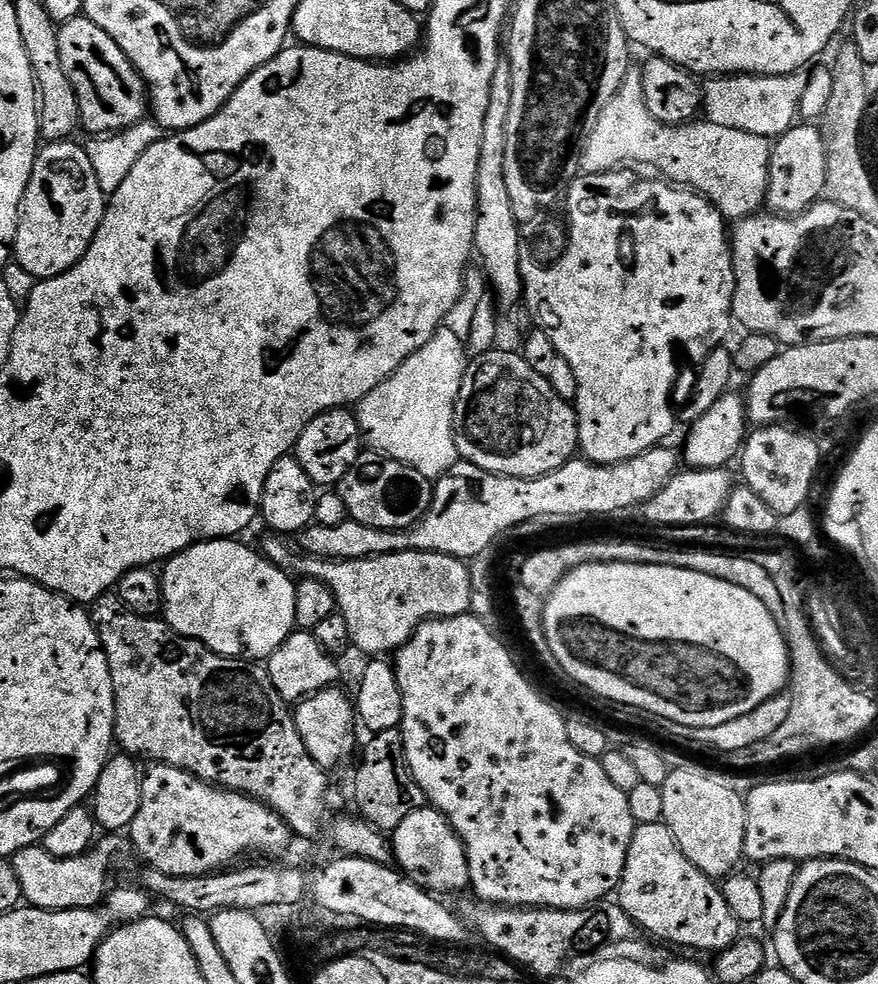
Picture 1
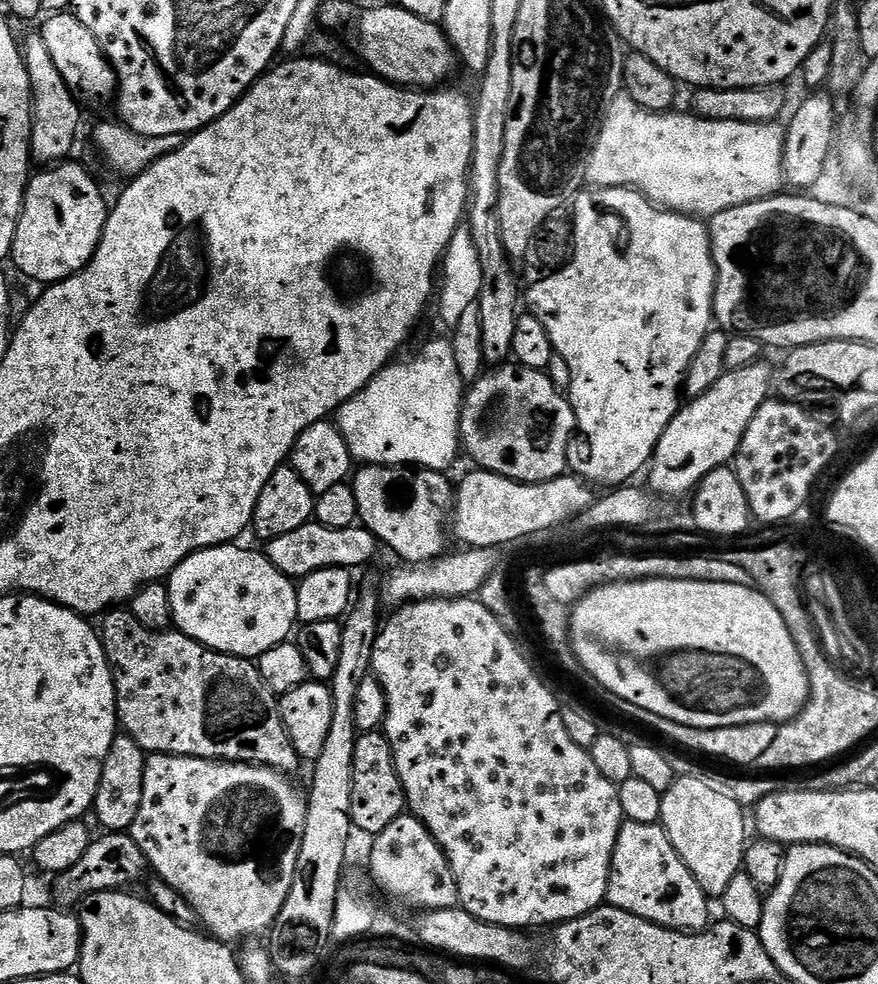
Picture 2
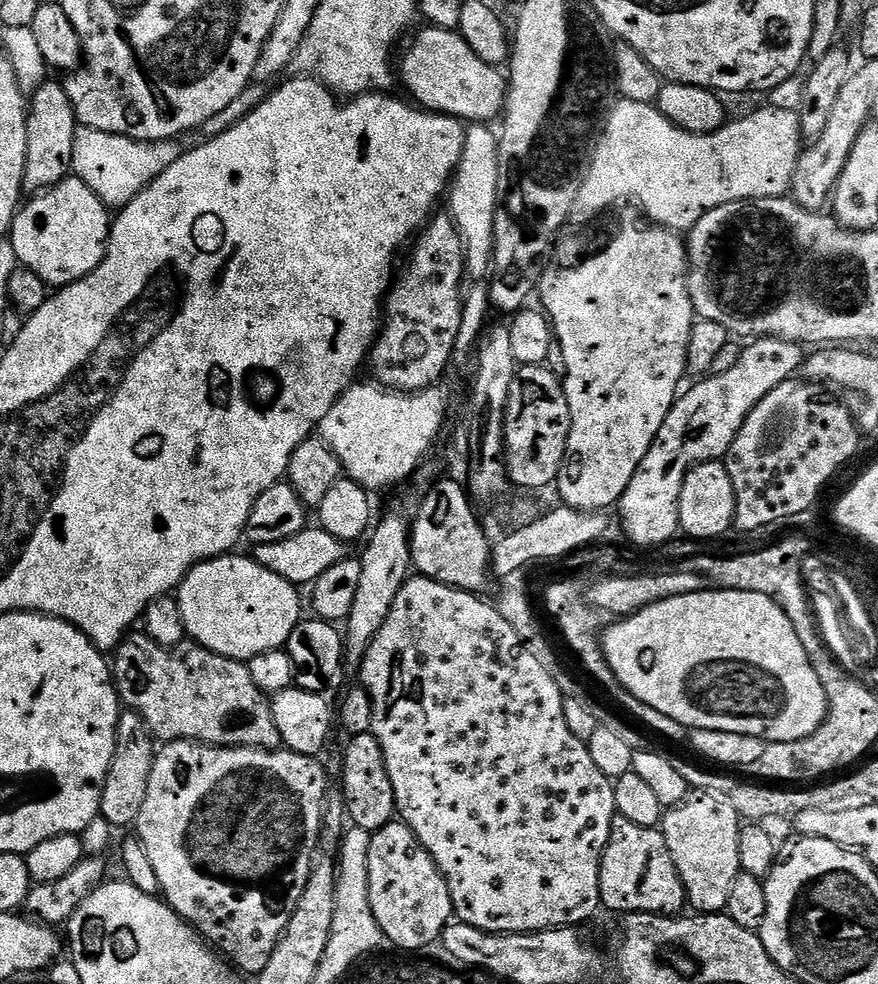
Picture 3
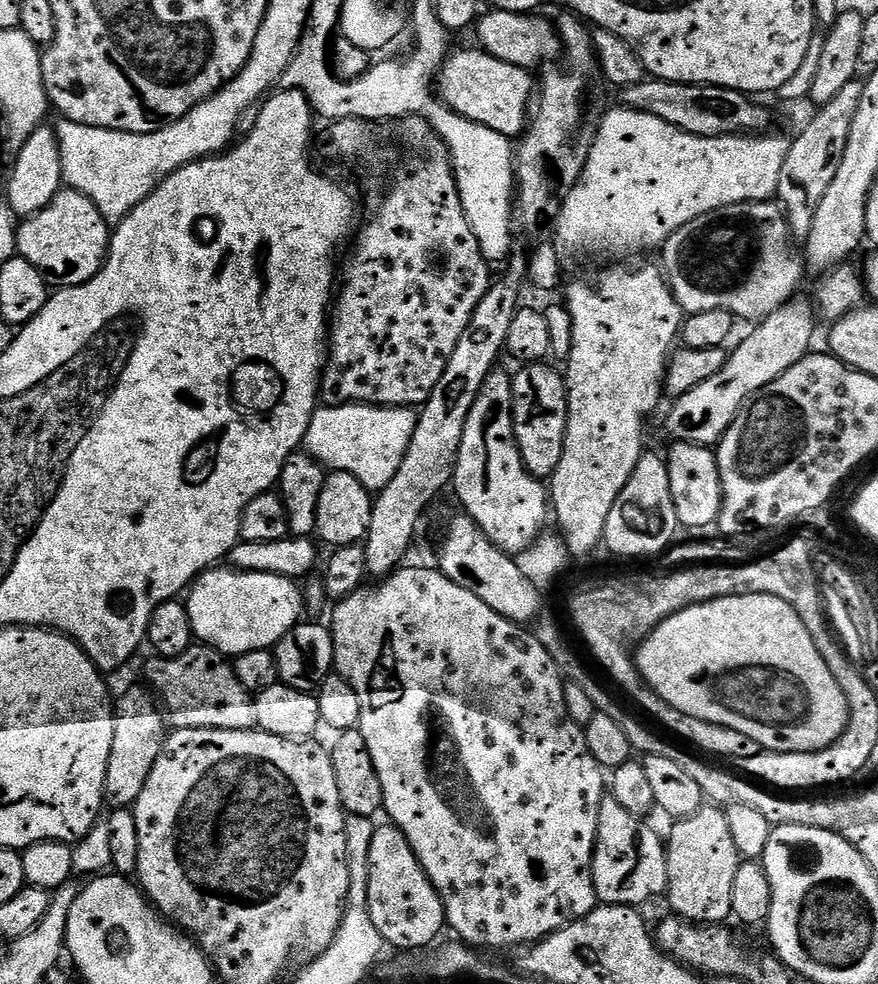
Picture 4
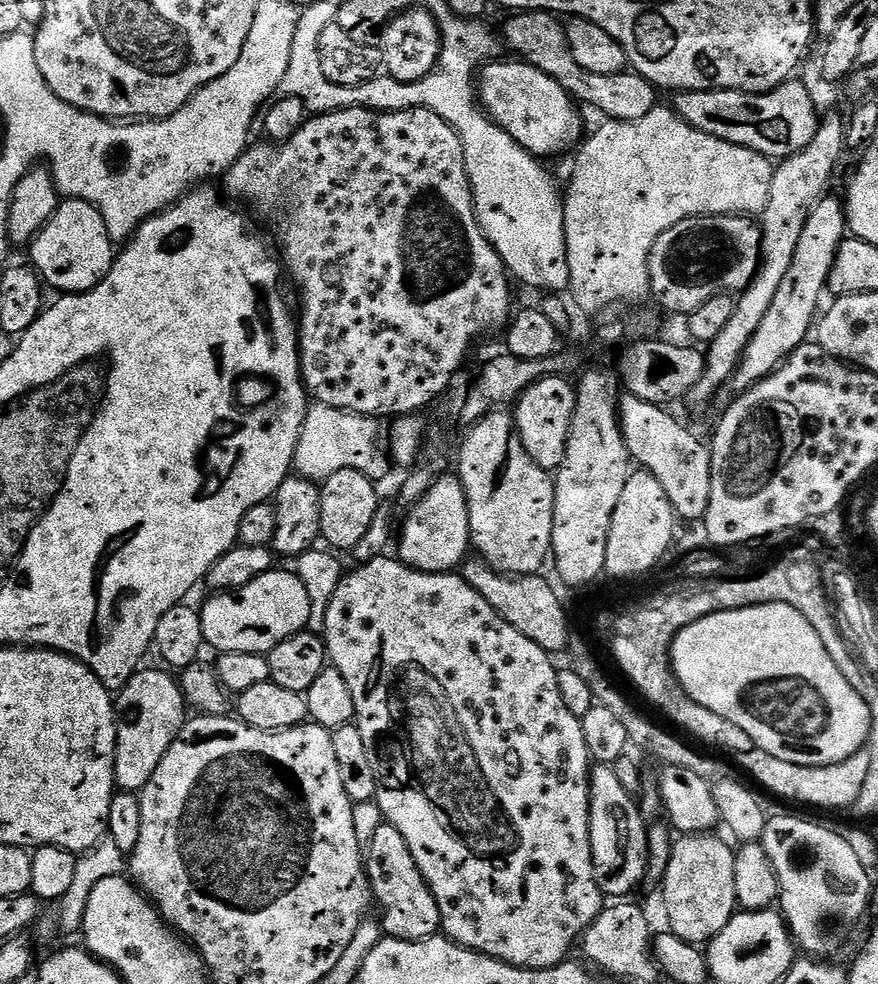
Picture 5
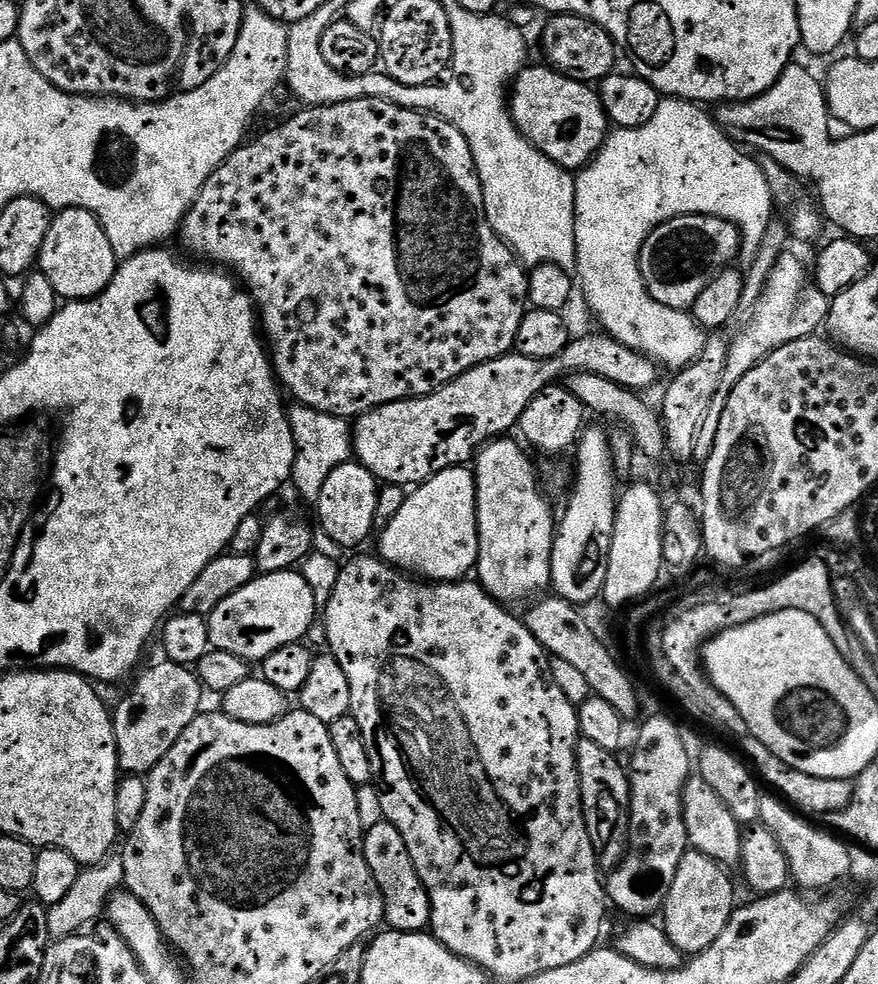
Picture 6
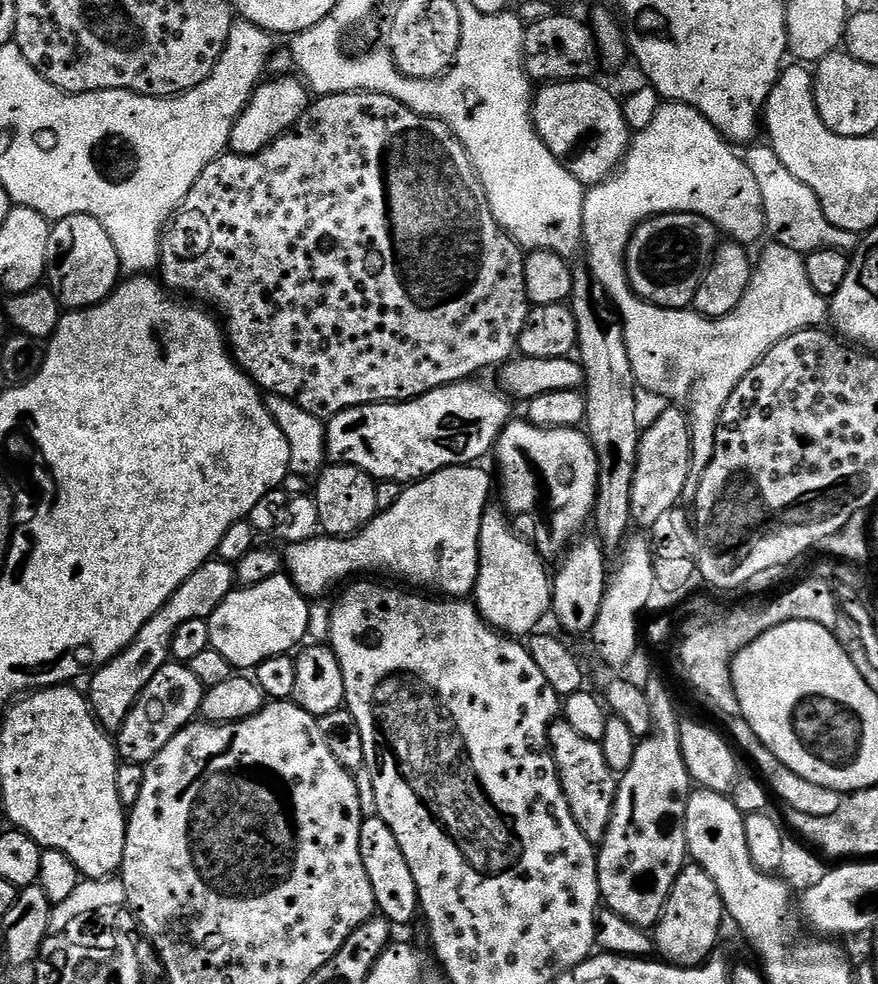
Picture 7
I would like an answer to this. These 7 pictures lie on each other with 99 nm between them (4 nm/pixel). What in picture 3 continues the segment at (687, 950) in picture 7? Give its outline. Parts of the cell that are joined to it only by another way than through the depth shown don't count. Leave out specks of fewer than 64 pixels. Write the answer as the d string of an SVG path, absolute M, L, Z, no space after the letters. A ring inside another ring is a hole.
M689 791L688 797L673 808L667 809L662 821L666 850L674 858L674 866L682 878L684 894L697 913L720 914L730 902L730 889L738 878L738 838L742 821L734 806L712 792Z

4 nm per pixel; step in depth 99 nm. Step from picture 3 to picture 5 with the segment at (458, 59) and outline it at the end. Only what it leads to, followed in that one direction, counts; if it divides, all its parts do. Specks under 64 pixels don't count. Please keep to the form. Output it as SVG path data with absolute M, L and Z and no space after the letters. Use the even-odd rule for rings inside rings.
M489 62L478 72L478 99L485 112L492 117L498 127L505 128L521 144L531 156L560 156L563 152L571 153L585 139L584 120L580 117L581 105L550 74L538 70L532 64L515 62L516 64L496 64Z

